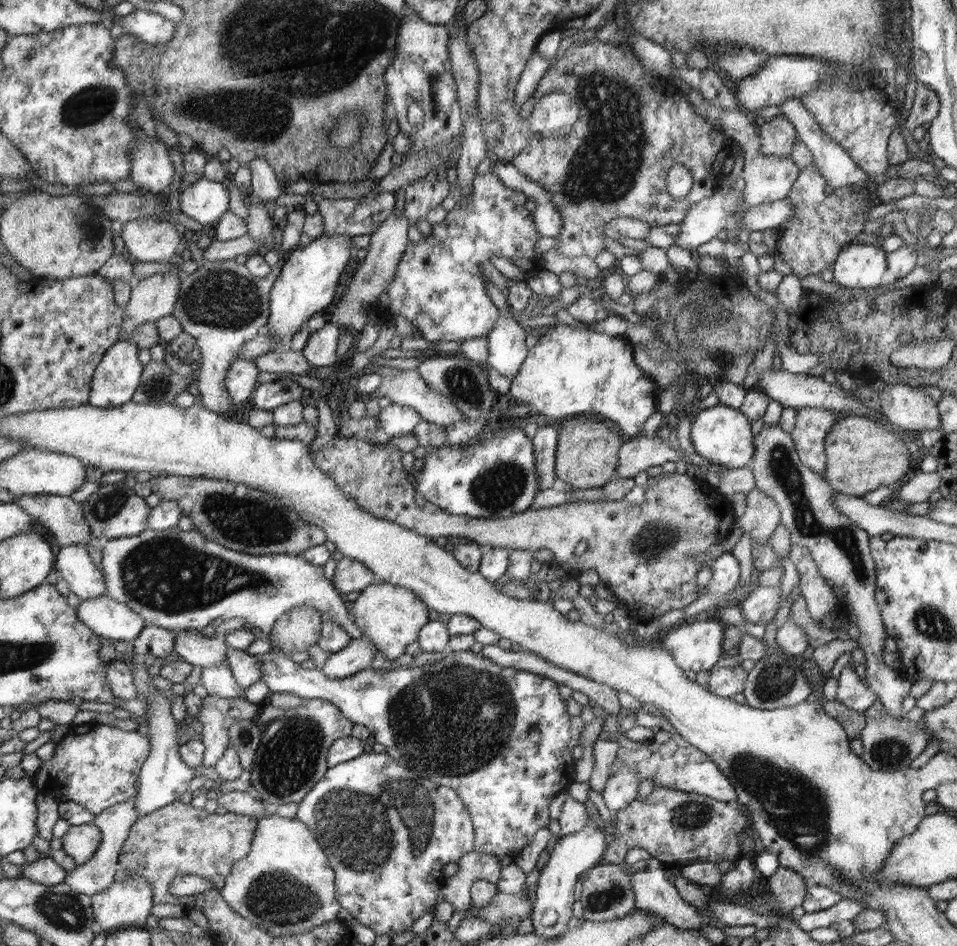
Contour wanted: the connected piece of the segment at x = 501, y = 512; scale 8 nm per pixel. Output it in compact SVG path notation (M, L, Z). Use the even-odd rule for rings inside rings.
M512 419L513 431L496 433L487 427L481 437L465 446L444 444L427 448L423 467L416 472L414 484L422 496L453 515L479 519L506 519L528 511L540 490L536 469L535 446L526 437L520 420ZM515 427L515 429L514 429ZM517 427L520 427L518 429Z

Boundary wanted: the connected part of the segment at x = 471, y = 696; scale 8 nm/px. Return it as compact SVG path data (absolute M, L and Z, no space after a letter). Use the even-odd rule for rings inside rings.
M271 650L267 654L256 656L260 659L262 665L262 681L266 683L269 693L286 692L294 694L302 699L310 700L326 700L330 704L337 705L337 708L345 714L346 719L353 724L364 725L371 733L371 737L386 748L393 759L398 760L398 764L406 764L406 768L414 768L414 772L422 772L422 776L430 778L438 785L446 785L449 788L456 790L461 796L462 802L465 802L466 808L469 809L470 816L474 821L476 832L476 850L478 852L486 852L497 856L503 862L511 860L512 857L518 854L523 848L526 848L532 842L533 836L540 828L548 827L548 804L550 800L560 794L570 782L574 782L574 758L572 758L572 748L576 746L576 736L580 738L580 732L584 731L585 721L582 716L570 716L566 710L567 702L562 702L560 694L558 694L558 686L554 680L540 676L540 674L515 670L514 668L504 668L498 666L488 659L483 659L482 654L472 654L468 651L451 651L446 654L446 658L442 658L439 662L427 663L422 667L410 665L402 667L398 670L362 670L346 678L344 680L334 680L333 677L325 676L317 668L311 670L302 668L296 664L288 655L284 655L280 651Z

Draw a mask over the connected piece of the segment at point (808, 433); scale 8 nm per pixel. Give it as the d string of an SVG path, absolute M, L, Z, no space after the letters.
M802 407L797 409L797 421L794 430L790 432L800 461L820 476L825 476L828 463L825 456L825 440L830 430L838 422L834 419L834 413L840 415L838 412L832 412L829 408Z

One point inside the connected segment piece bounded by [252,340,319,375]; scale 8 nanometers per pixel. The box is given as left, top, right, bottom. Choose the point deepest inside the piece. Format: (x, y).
(283, 359)

